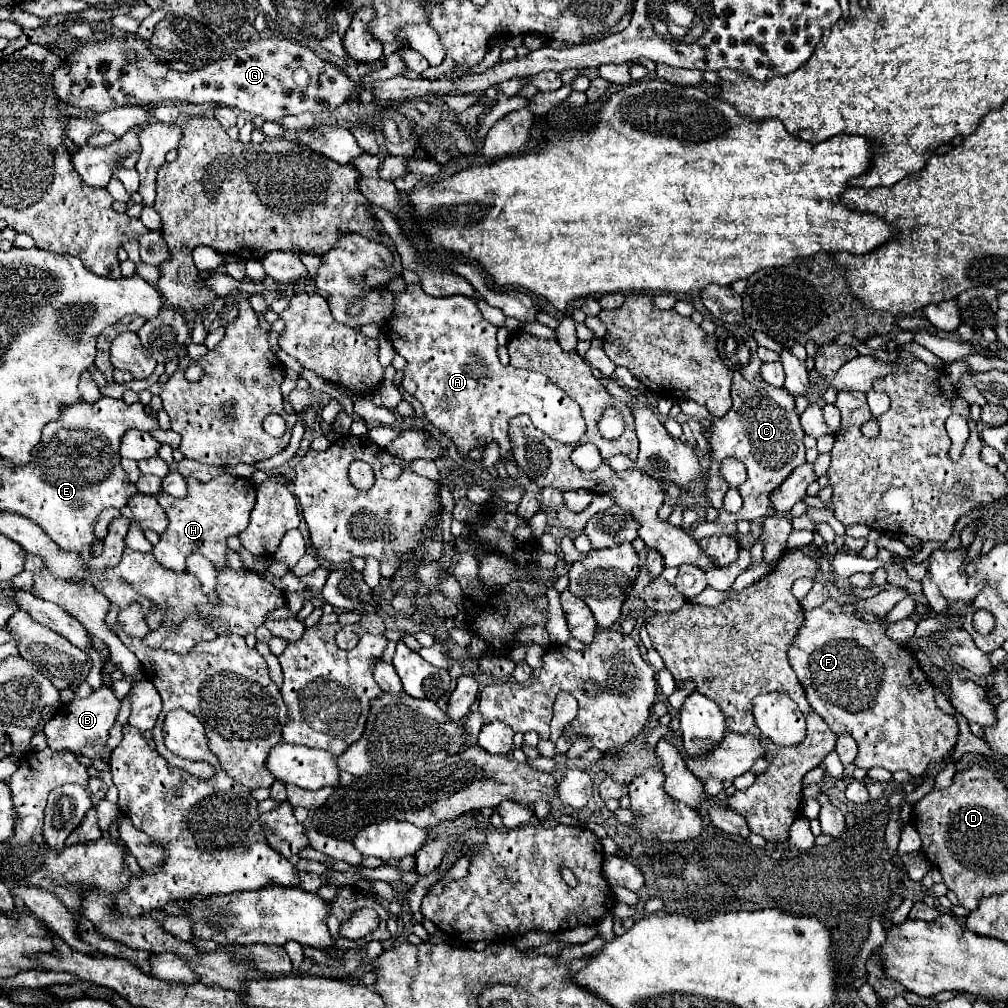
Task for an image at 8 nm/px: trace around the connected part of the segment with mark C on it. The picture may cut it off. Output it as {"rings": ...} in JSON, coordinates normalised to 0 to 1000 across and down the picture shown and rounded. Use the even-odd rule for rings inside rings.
{"rings":[[[732,368],[728,370],[726,376],[726,406],[716,416],[712,416],[712,420],[706,422],[704,428],[706,428],[704,432],[706,453],[704,453],[704,473],[702,473],[700,489],[706,501],[712,505],[712,515],[708,519],[698,519],[696,523],[683,527],[683,531],[690,537],[704,531],[730,531],[732,515],[748,517],[764,511],[768,507],[764,499],[766,487],[770,487],[790,463],[800,459],[798,457],[800,443],[796,439],[798,428],[788,408],[788,394],[780,386],[766,386],[766,382],[758,378],[740,378]],[[722,453],[734,455],[740,461],[740,469],[742,469],[740,477],[732,481],[738,501],[730,511],[718,507],[716,501],[716,495],[722,487],[722,479],[714,471],[714,457]]]}

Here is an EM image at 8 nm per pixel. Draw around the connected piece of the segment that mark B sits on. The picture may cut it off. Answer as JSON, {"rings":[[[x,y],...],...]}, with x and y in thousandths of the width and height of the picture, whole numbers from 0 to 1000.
{"rings":[[[101,680],[85,693],[73,693],[69,697],[63,697],[56,703],[54,713],[44,721],[44,727],[48,731],[48,741],[54,745],[71,745],[85,749],[89,753],[101,751],[105,743],[107,725],[115,715],[115,709],[119,705],[119,693],[115,691],[111,680]]]}

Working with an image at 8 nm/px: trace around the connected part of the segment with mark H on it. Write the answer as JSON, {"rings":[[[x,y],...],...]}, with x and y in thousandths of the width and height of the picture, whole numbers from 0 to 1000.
{"rings":[[[216,471],[206,479],[196,479],[187,475],[187,491],[183,495],[175,495],[167,489],[157,491],[157,499],[167,511],[167,525],[159,531],[159,537],[153,541],[151,549],[155,557],[169,566],[181,568],[185,566],[185,553],[188,549],[200,549],[210,555],[214,564],[226,563],[226,533],[236,531],[246,523],[248,509],[254,499],[254,481],[242,473]]]}

